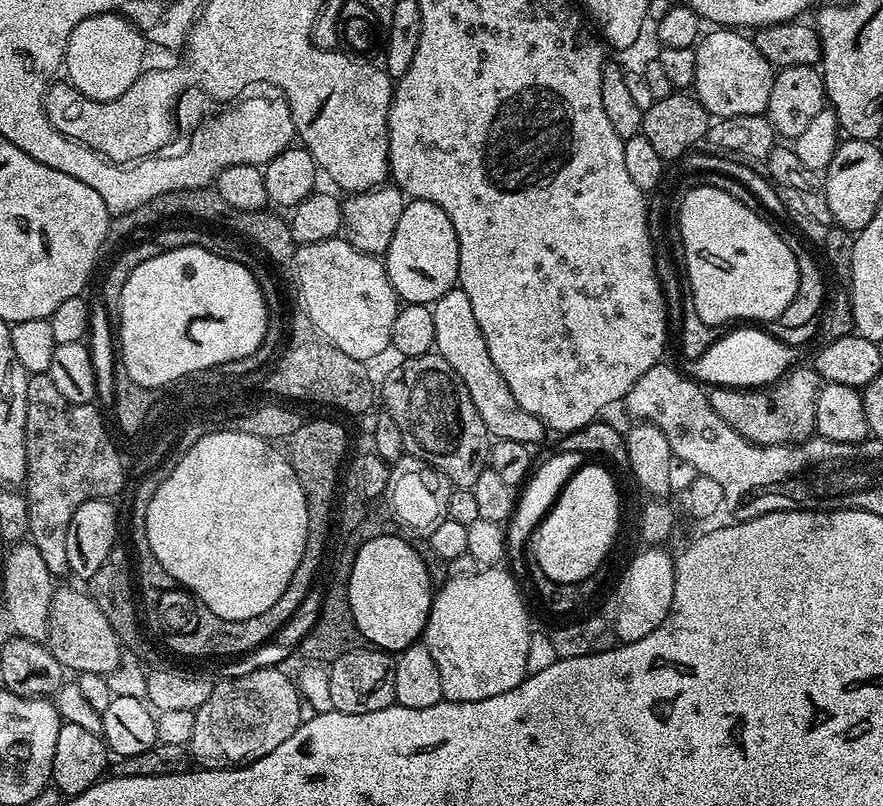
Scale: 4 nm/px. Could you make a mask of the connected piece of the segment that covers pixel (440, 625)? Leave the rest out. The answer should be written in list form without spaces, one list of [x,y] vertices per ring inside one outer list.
[[[497,566],[485,568],[466,578],[448,578],[445,581],[433,595],[428,625],[424,627],[422,637],[422,642],[430,650],[434,663],[438,665],[444,700],[453,700],[455,704],[478,702],[482,698],[494,698],[494,694],[506,694],[519,688],[528,675],[526,653],[530,650],[533,629],[528,628],[529,605],[518,592],[512,574]]]

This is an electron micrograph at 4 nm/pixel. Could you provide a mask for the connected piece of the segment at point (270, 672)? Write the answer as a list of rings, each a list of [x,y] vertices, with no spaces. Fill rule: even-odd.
[[[253,667],[253,672],[232,676],[229,680],[213,683],[210,698],[196,709],[194,734],[187,744],[191,759],[201,769],[234,768],[252,764],[258,758],[270,754],[270,750],[282,746],[290,734],[300,727],[302,697],[297,681],[287,676],[283,667]]]

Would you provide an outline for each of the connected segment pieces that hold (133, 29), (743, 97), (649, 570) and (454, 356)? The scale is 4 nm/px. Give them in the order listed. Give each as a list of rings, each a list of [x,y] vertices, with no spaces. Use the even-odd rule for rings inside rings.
[[[112,12],[93,13],[71,31],[67,40],[64,63],[67,81],[84,97],[112,101],[124,94],[144,71],[144,44],[146,38],[141,29],[124,16]]]
[[[727,26],[715,29],[717,32],[701,35],[696,50],[696,82],[694,95],[702,102],[709,117],[762,116],[768,111],[770,86],[774,69],[758,51],[755,39],[748,40],[743,31]]]
[[[648,546],[624,568],[620,585],[616,588],[616,618],[614,617],[615,639],[629,644],[646,638],[666,618],[670,602],[674,598],[674,574],[676,566],[673,553],[663,552],[663,547]]]
[[[457,286],[442,294],[442,298],[431,305],[431,310],[434,314],[435,351],[446,362],[450,362],[450,370],[454,370],[458,378],[462,378],[462,386],[466,386],[478,415],[482,422],[486,422],[489,437],[536,446],[546,435],[544,423],[534,418],[534,414],[526,414],[526,410],[518,406],[514,394],[510,394],[510,386],[506,386],[506,378],[498,374],[498,366],[494,366],[494,358],[490,358],[486,338],[482,338],[482,330],[478,330],[470,298],[466,298],[464,291]]]

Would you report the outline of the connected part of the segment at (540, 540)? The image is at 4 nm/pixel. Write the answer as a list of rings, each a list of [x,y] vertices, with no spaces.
[[[588,462],[577,469],[573,476],[566,482],[564,488],[557,497],[556,503],[549,509],[547,516],[541,521],[539,527],[534,533],[534,543],[536,542],[536,561],[534,560],[535,567],[544,571],[546,578],[550,578],[554,582],[582,582],[582,578],[587,576],[596,576],[599,573],[600,563],[608,556],[608,551],[612,548],[612,543],[616,540],[616,531],[620,528],[620,496],[616,493],[616,480],[604,468],[599,468],[599,463]]]

